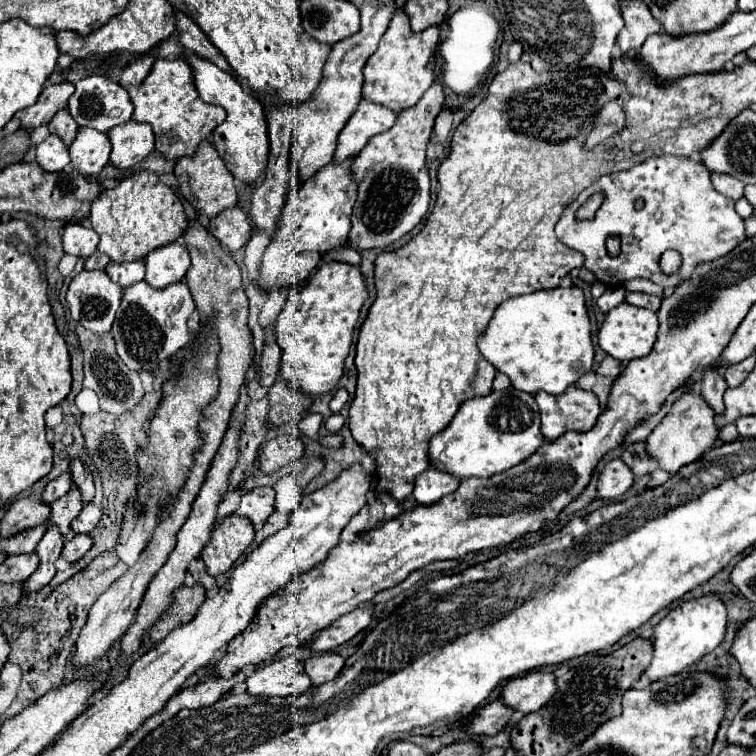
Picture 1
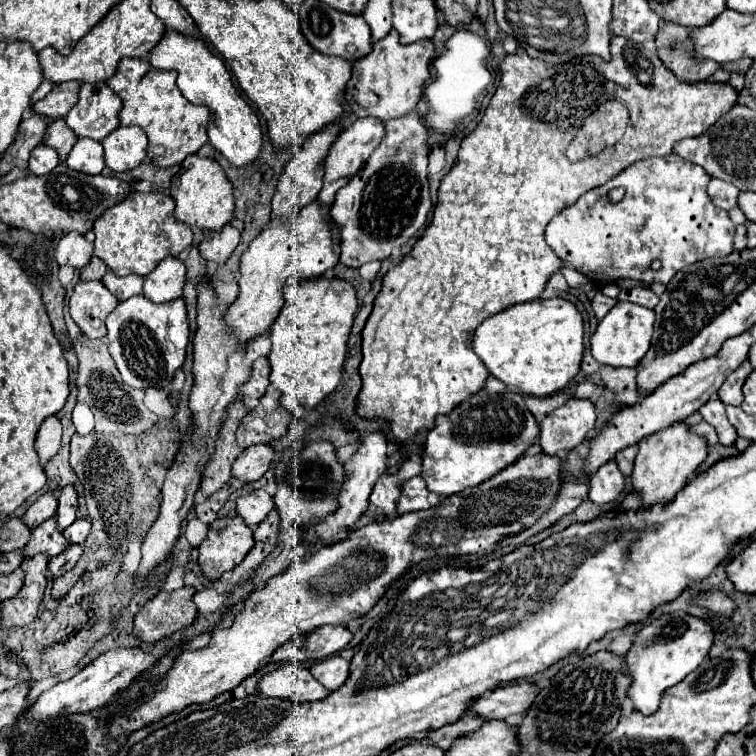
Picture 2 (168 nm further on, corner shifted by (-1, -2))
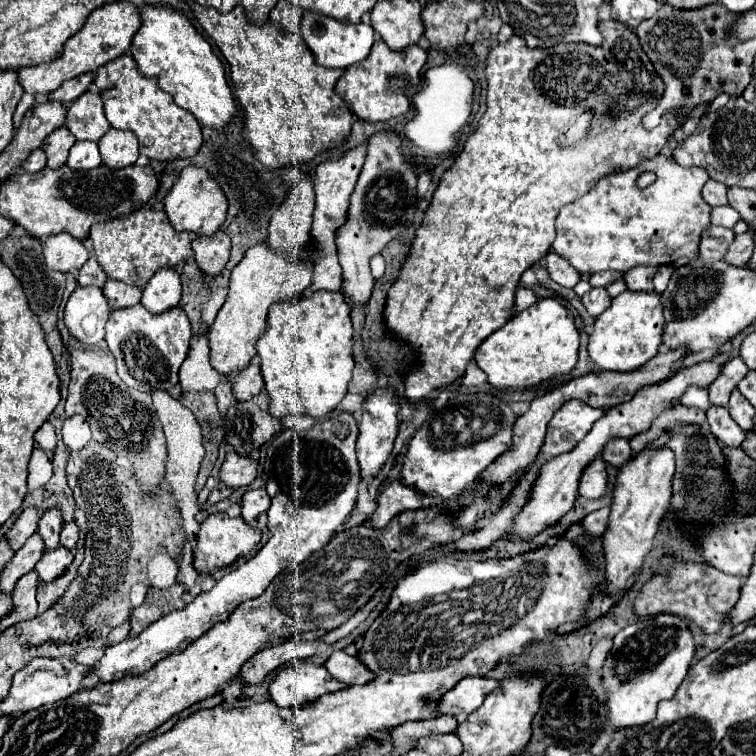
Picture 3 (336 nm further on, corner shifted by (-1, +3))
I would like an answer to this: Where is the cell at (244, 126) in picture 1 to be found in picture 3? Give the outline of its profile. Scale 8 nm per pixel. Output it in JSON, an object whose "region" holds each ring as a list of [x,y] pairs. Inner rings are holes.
{"region":[[[142,6],[140,10],[144,22],[142,22],[142,28],[138,30],[138,34],[134,36],[132,40],[132,56],[140,68],[140,72],[144,76],[150,76],[150,78],[158,78],[158,84],[162,90],[170,92],[174,96],[174,102],[180,106],[180,108],[186,108],[190,110],[196,120],[202,124],[202,126],[208,126],[208,128],[214,128],[214,130],[224,130],[234,118],[236,118],[236,100],[234,100],[234,94],[228,86],[228,80],[226,80],[226,70],[224,70],[224,64],[220,62],[220,58],[212,52],[212,46],[204,40],[204,36],[192,26],[192,22],[178,10],[174,8],[168,8],[168,6]]]}

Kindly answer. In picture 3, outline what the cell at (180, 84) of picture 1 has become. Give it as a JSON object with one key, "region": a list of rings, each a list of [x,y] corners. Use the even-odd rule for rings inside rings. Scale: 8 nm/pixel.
{"region":[[[122,54],[110,64],[104,64],[94,82],[102,92],[104,112],[110,126],[132,130],[140,140],[140,154],[152,160],[170,162],[176,158],[190,158],[200,150],[202,130],[198,120],[188,110],[176,106],[172,94],[164,92],[156,80],[142,76],[130,54]]]}

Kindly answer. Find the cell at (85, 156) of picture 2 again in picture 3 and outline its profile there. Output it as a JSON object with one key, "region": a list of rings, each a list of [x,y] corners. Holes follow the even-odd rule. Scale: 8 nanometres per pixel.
{"region":[[[76,142],[70,148],[70,156],[66,162],[70,168],[76,170],[92,170],[102,164],[98,142]]]}

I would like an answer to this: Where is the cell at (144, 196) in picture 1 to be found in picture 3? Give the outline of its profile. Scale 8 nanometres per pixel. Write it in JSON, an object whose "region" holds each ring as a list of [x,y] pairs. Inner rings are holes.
{"region":[[[142,206],[128,216],[118,216],[114,220],[94,224],[90,228],[90,238],[94,240],[96,258],[92,256],[80,268],[80,272],[78,272],[78,284],[80,286],[94,284],[94,286],[102,288],[106,282],[106,276],[114,278],[114,280],[122,280],[126,284],[146,286],[146,282],[154,276],[154,272],[158,268],[174,268],[180,262],[186,262],[192,254],[190,234],[188,232],[176,232],[172,228],[166,212],[154,210],[150,206]]]}

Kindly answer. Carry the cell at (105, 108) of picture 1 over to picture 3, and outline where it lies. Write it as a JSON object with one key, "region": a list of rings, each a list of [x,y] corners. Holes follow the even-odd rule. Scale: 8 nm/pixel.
{"region":[[[88,90],[70,104],[66,128],[76,136],[76,140],[100,140],[108,132],[110,124],[104,116],[104,100],[100,100],[100,92]]]}

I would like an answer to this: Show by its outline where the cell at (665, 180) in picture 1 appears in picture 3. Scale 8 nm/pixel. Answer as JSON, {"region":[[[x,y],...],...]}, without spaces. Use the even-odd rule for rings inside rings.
{"region":[[[666,154],[644,160],[628,172],[610,174],[586,196],[560,210],[556,218],[558,236],[552,248],[580,274],[596,274],[602,270],[618,270],[626,274],[634,266],[696,260],[700,256],[702,232],[712,226],[712,208],[704,204],[704,198],[700,196],[708,178],[704,168],[684,168]],[[646,170],[656,174],[656,182],[640,190],[634,182]]]}

